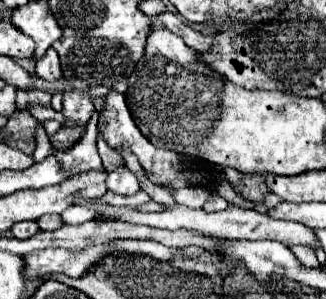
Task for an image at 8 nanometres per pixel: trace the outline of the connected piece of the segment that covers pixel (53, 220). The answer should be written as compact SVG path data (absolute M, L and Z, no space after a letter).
M46 214L37 219L37 225L41 227L41 231L55 231L63 225L63 221L58 214Z

